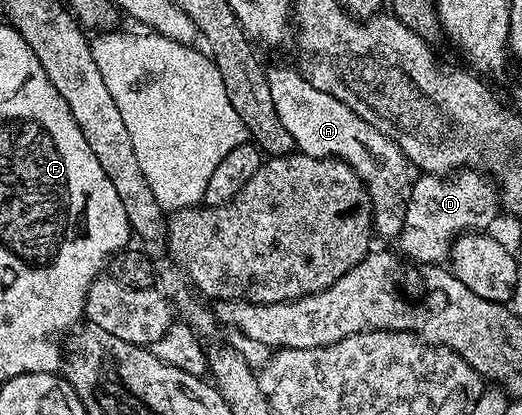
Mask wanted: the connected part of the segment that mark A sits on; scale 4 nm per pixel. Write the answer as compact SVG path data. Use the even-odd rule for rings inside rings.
M299 68L267 70L268 86L270 87L270 99L274 99L274 111L278 111L278 119L286 131L290 131L293 146L299 152L311 157L339 157L347 162L358 176L364 180L364 186L372 200L372 228L377 234L396 239L406 219L407 201L410 199L412 184L418 176L418 170L412 160L407 157L396 141L395 136L388 137L383 128L377 127L373 122L358 116L346 103L339 101L334 95L330 95L327 89L314 87Z

